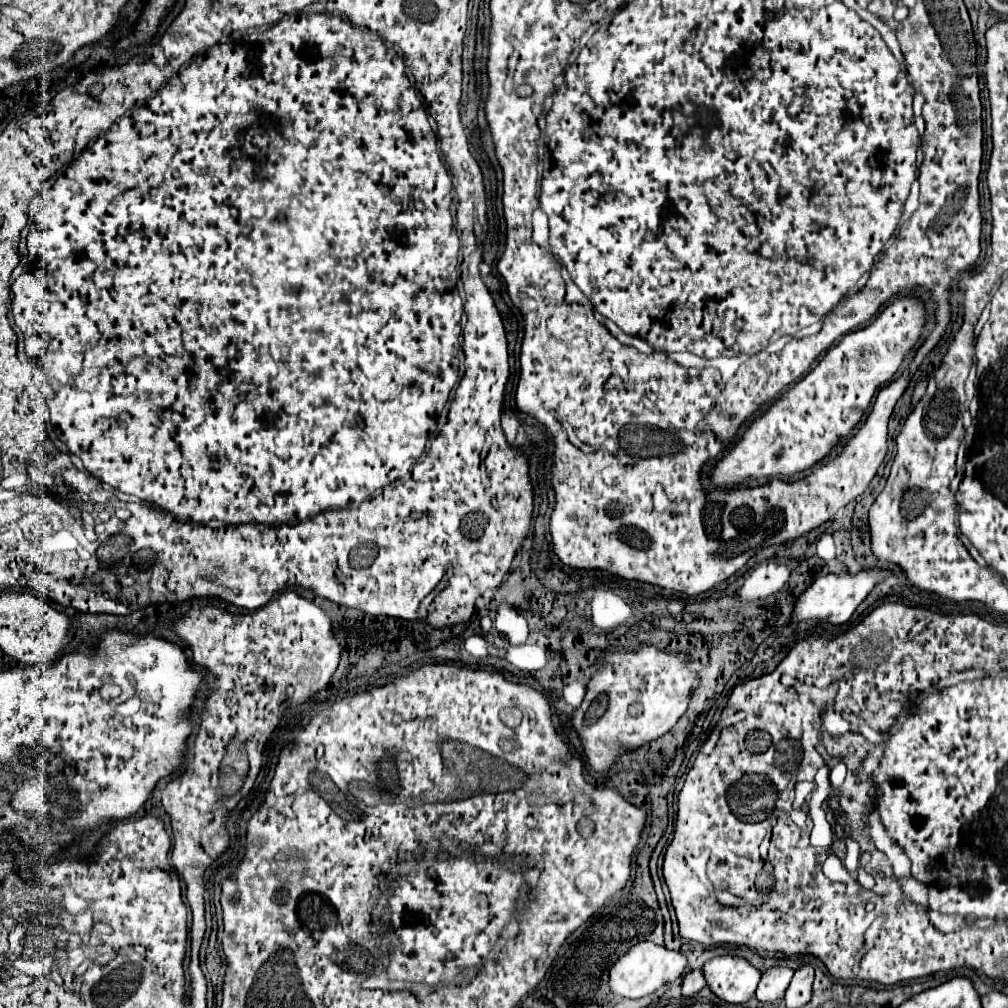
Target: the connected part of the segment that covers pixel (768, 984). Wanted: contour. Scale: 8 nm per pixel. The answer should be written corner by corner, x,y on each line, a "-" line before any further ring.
771,967
761,975
757,987
757,999
763,1003
777,1003
783,999
785,989
793,977
793,969
789,967

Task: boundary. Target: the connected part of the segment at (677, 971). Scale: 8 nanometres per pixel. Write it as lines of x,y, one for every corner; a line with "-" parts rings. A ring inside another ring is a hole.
643,941
643,943
633,945
623,957
619,957
613,963
613,967
609,971
607,985
611,987
611,993
615,997
639,999
639,997
645,997
645,995
655,993
665,983
671,983
677,977
681,977
685,965
687,965
687,959
679,951
669,951
669,949
665,949
661,945
655,945
651,941

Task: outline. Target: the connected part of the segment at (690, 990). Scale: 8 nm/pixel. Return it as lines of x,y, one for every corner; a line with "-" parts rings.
699,969
691,971
691,973
687,973
683,977
683,995
685,997
699,993
703,987
705,987
705,977
703,977
703,973

